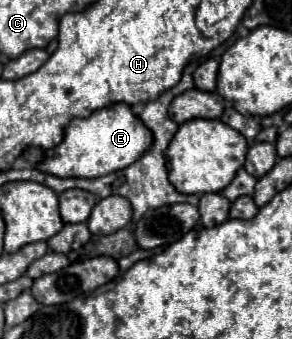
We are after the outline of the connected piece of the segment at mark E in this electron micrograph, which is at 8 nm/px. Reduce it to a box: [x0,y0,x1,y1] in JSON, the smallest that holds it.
[39,103,153,177]

